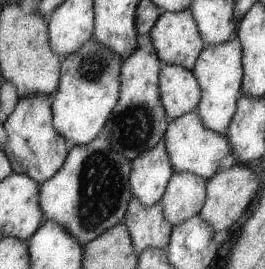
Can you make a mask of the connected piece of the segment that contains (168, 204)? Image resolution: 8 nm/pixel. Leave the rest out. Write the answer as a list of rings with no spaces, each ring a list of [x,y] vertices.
[[[175,172],[170,179],[169,185],[166,187],[166,193],[160,201],[163,206],[165,219],[172,225],[181,226],[182,223],[189,221],[195,217],[195,213],[202,211],[205,201],[205,178],[193,172]]]

